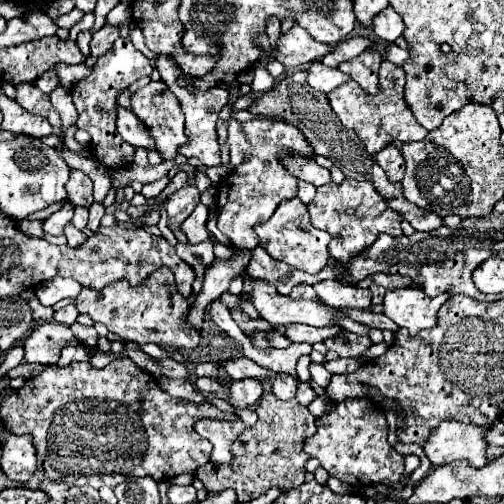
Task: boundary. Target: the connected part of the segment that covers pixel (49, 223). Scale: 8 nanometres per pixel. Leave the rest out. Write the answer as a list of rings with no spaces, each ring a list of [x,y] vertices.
[[[66,200],[64,206],[62,206],[58,212],[54,212],[48,220],[44,220],[42,230],[44,230],[46,234],[60,236],[60,234],[62,234],[62,228],[72,220],[72,214],[74,214],[74,206],[72,206],[70,200]]]

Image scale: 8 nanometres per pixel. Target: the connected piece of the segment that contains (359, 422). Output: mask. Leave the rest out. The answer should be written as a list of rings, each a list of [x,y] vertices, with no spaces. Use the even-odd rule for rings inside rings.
[[[370,398],[344,400],[332,412],[318,418],[318,432],[304,442],[304,452],[320,460],[320,466],[334,478],[350,486],[372,486],[378,482],[398,482],[404,472],[404,456],[388,444],[386,416]]]

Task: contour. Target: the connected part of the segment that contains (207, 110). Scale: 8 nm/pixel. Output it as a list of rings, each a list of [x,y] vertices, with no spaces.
[[[164,54],[156,56],[154,66],[160,72],[162,82],[166,82],[170,86],[170,92],[178,98],[182,112],[186,116],[188,144],[180,146],[180,154],[186,158],[198,158],[204,166],[220,166],[220,146],[218,146],[218,136],[216,136],[216,120],[218,120],[220,110],[228,104],[228,92],[218,86],[214,86],[212,90],[184,90],[176,82],[176,70],[180,70],[180,68],[176,66],[176,62],[172,62],[172,58],[168,58]]]

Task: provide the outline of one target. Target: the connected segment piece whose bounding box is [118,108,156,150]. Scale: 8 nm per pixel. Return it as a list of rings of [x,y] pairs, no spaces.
[[[118,108],[118,132],[130,146],[140,146],[144,150],[156,150],[156,142],[152,142],[152,136],[148,130],[144,130],[144,124],[136,118],[136,114]]]

